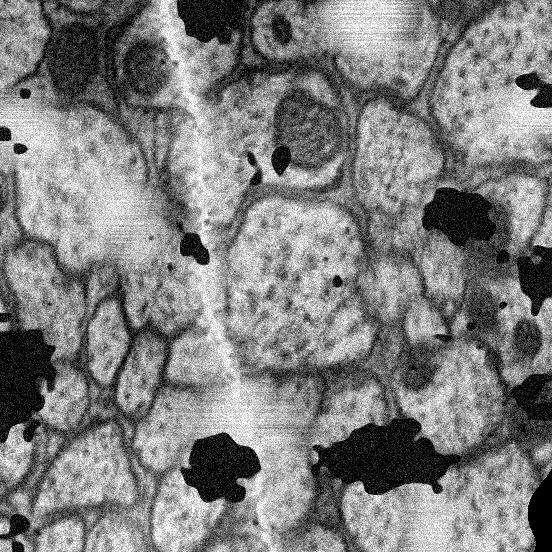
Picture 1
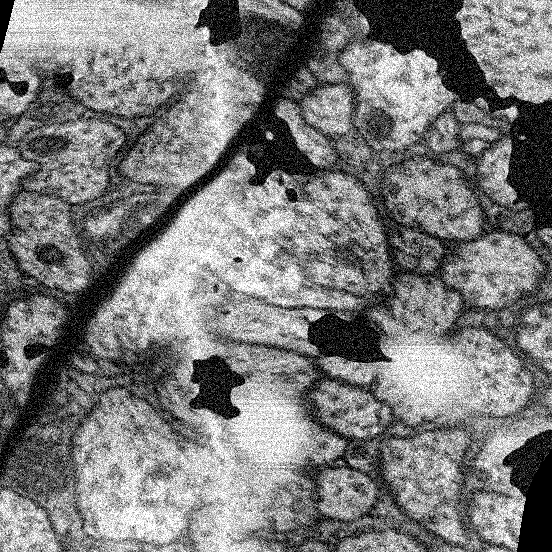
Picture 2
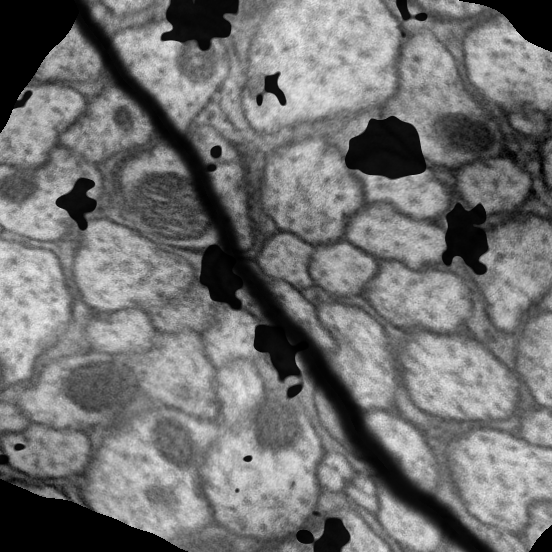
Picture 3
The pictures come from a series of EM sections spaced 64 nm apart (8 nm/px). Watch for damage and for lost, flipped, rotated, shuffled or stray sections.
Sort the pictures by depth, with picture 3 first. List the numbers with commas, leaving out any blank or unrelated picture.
3, 1, 2

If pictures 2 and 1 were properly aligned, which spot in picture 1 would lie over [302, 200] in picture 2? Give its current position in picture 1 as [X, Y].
[338, 299]

